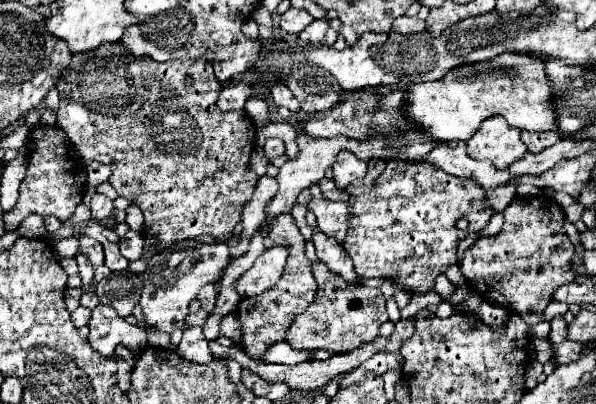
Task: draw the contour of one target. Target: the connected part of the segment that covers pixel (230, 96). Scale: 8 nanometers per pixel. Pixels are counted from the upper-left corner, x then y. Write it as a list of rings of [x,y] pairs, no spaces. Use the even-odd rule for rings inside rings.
[[[229,83],[227,87],[221,89],[221,95],[217,99],[217,107],[221,111],[243,109],[243,105],[251,97],[251,93],[253,93],[251,85],[245,85],[245,83]]]

